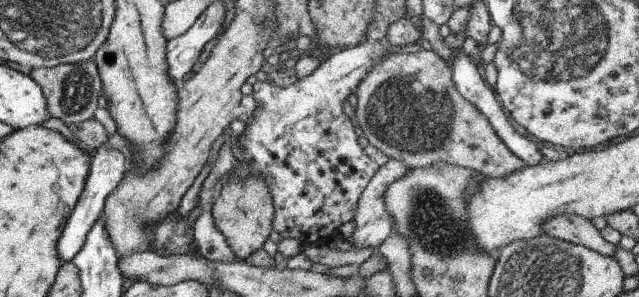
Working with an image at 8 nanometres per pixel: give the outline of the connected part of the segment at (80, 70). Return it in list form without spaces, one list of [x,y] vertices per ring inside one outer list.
[[[92,59],[77,64],[58,64],[51,68],[31,69],[29,76],[41,87],[49,117],[57,117],[64,123],[79,124],[92,118],[97,108],[101,83],[97,65]]]

